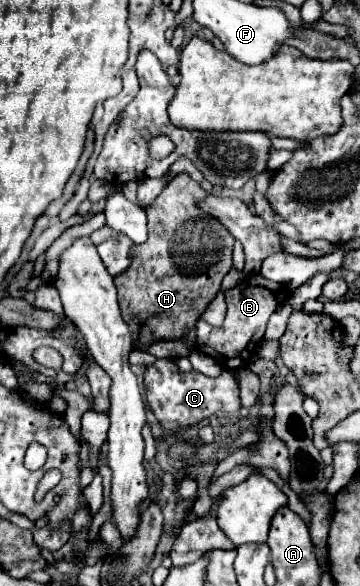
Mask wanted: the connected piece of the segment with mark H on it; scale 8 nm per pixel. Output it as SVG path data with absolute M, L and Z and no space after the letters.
M180 173L162 189L156 201L144 209L148 217L148 241L132 245L130 267L114 277L122 317L134 333L134 349L144 349L146 345L162 339L180 339L184 335L184 327L192 327L198 315L216 297L222 277L232 267L234 237L210 215L202 217L204 213L196 207L196 201L204 199L204 195L206 191L198 181L188 173Z

